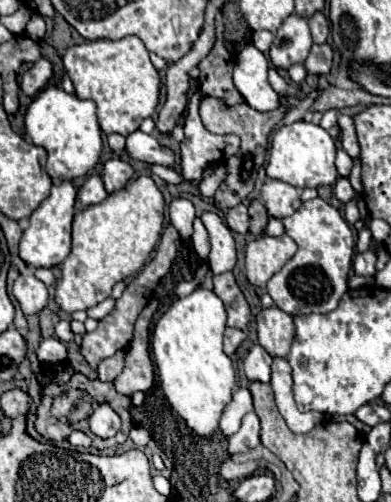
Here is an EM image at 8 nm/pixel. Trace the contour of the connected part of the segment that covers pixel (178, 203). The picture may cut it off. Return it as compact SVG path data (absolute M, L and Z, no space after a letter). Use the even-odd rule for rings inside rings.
M176 197L170 203L170 223L178 229L182 239L190 239L192 235L192 221L196 217L196 209L192 205L192 201L184 199L184 197Z

